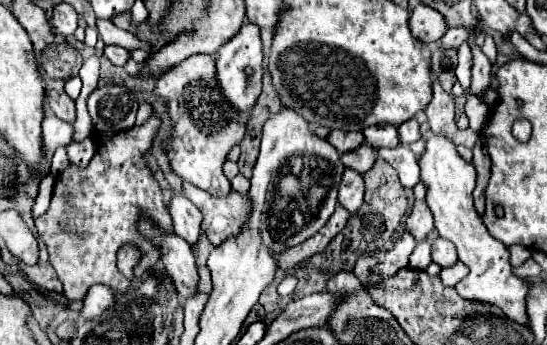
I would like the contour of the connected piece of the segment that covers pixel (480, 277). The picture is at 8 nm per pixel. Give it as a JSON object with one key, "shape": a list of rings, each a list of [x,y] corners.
{"shape":[[[429,134],[425,140],[425,152],[419,156],[421,180],[427,188],[427,206],[435,216],[435,228],[441,238],[447,238],[455,244],[459,260],[469,266],[469,274],[455,284],[457,292],[465,300],[487,302],[501,308],[509,318],[519,324],[527,324],[525,296],[527,280],[515,276],[509,264],[507,248],[489,236],[483,220],[473,208],[473,188],[475,188],[475,170],[471,162],[465,162],[455,150],[453,142],[443,138],[443,134]]]}

